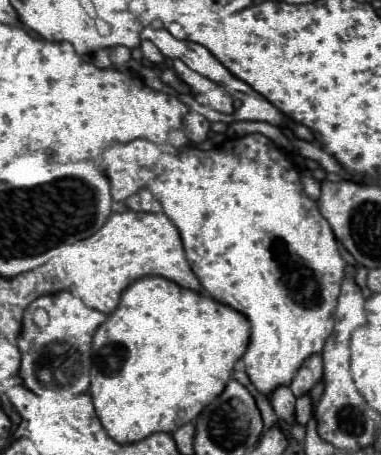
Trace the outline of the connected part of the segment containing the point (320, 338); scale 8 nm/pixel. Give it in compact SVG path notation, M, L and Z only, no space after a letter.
M247 134L241 138L229 138L225 140L223 146L211 148L211 150L199 150L197 146L183 146L177 150L177 154L163 154L159 158L159 164L163 166L163 172L153 178L147 186L147 190L151 190L151 194L159 200L159 204L163 206L163 214L167 214L167 218L177 226L181 240L183 240L183 248L189 260L191 270L195 272L195 276L199 278L203 290L213 296L215 300L229 304L231 308L243 312L249 322L251 322L251 342L249 348L243 356L243 364L245 364L245 372L249 376L249 380L253 382L253 386L265 396L269 398L271 392L279 386L289 386L295 372L299 370L299 366L313 354L321 354L325 340L329 338L329 334L333 332L333 312L337 306L337 298L339 298L339 288L341 288L341 280L343 280L343 270L345 270L345 260L339 252L337 240L333 236L333 230L329 228L329 222L321 216L319 212L319 204L315 200L311 200L299 180L299 172L291 160L291 156L281 150L279 146L275 146L267 136L263 134Z

